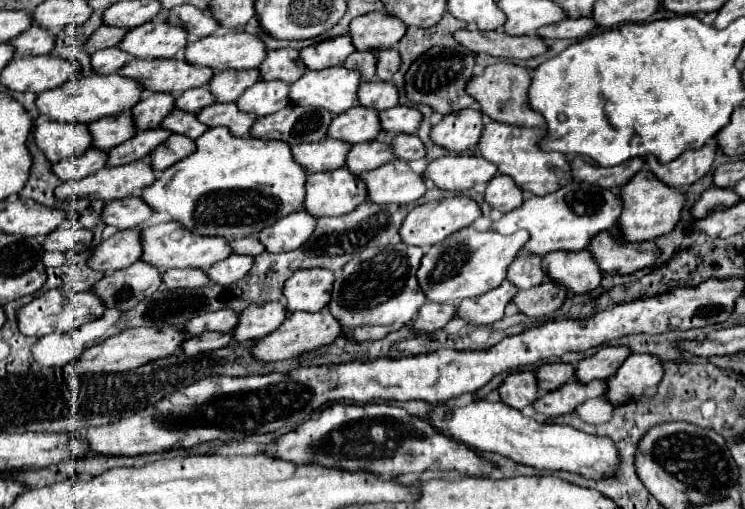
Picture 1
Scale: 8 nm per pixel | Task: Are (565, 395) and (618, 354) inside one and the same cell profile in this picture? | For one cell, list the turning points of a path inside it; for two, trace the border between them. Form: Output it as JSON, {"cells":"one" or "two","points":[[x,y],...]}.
{"cells":"two","points":[[576,378],[583,383],[593,382],[594,380],[599,379],[607,379]]}

